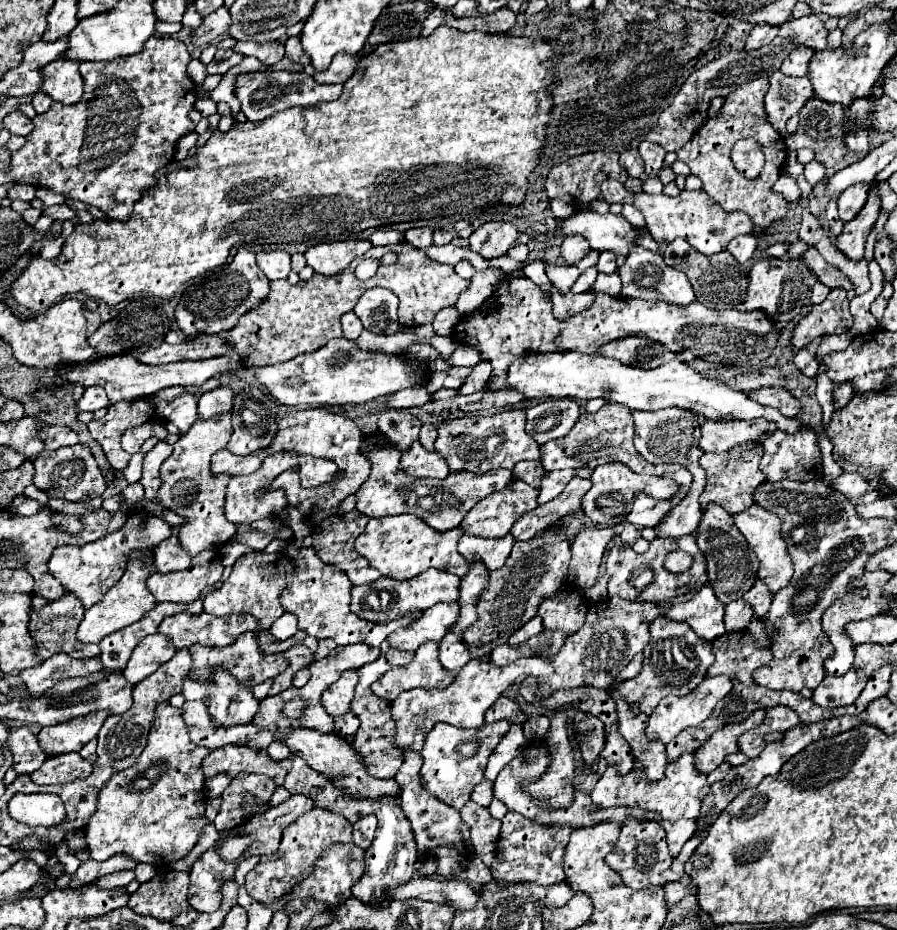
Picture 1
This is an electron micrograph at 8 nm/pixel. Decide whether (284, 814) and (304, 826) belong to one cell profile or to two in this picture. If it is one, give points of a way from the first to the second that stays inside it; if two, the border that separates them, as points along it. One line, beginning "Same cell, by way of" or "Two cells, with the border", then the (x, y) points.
Two cells, with the border (260, 856), (277, 852), (284, 828), (293, 824), (300, 816), (306, 815), (306, 812), (310, 812), (313, 808)

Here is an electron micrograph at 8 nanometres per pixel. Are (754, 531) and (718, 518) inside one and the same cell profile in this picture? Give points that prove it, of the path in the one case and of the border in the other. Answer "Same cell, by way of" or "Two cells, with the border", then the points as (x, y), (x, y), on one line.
Two cells, with the border (732, 515), (734, 526), (746, 537), (748, 546), (758, 557), (758, 579)

